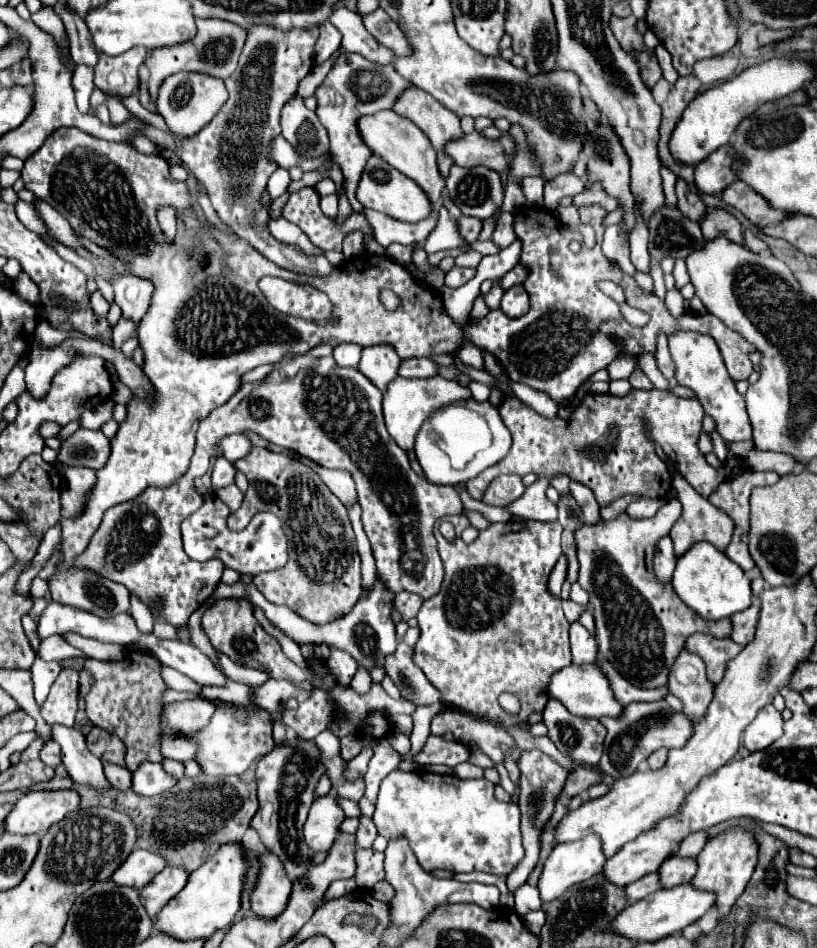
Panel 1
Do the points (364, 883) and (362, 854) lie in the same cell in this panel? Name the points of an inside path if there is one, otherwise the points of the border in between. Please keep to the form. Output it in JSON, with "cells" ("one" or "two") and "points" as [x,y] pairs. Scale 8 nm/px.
{"cells":"one","points":[[361,869]]}

